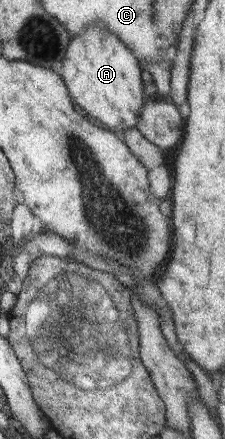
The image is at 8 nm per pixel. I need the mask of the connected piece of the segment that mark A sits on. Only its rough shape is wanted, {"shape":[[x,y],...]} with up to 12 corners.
{"shape":[[98,26],[70,40],[60,76],[115,133],[147,92],[137,58]]}

